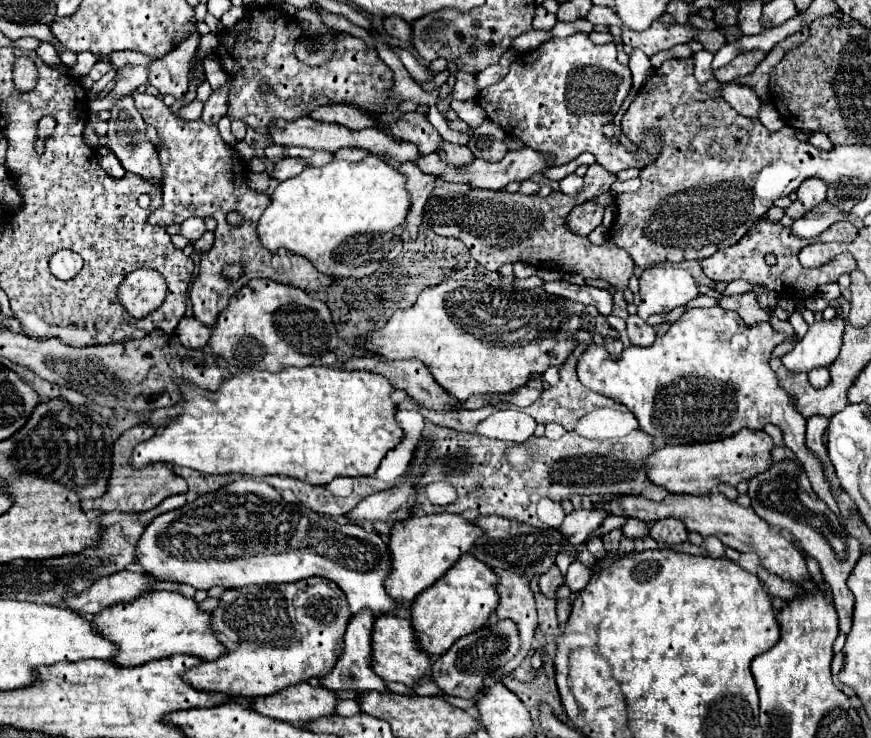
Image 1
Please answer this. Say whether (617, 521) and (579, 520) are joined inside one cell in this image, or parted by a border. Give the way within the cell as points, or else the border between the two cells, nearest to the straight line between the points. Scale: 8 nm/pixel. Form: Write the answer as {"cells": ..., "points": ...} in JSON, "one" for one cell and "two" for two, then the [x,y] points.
{"cells":"two","points":[[587,541],[589,534],[591,534],[593,530],[596,530],[601,525],[601,522],[603,522],[603,520],[605,520],[605,518],[608,515]]}

